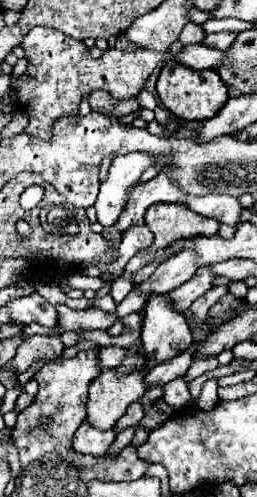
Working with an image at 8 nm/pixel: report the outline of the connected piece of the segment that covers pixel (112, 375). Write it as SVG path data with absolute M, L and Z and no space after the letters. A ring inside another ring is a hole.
M102 369L90 383L88 391L88 421L98 429L110 429L126 413L132 401L146 393L144 369L120 375L116 369Z

